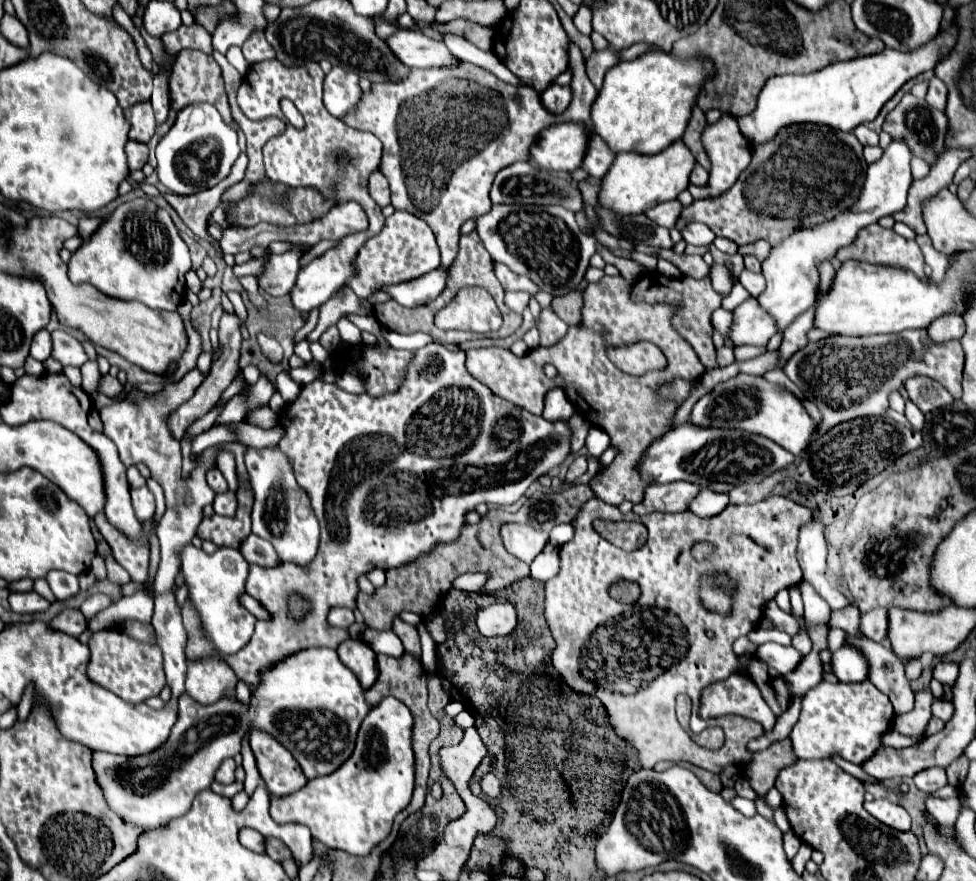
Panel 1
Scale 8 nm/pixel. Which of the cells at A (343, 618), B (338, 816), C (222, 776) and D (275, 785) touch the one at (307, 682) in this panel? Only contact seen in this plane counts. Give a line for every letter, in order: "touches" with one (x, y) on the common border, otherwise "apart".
A: apart
B: touches (350, 754)
C: touches (220, 765)
D: touches (283, 746)

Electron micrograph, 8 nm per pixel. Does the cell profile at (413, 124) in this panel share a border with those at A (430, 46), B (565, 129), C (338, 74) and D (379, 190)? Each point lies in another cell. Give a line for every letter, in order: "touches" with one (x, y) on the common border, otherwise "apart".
A: touches (436, 67)
B: touches (547, 127)
C: touches (355, 109)
D: touches (387, 182)

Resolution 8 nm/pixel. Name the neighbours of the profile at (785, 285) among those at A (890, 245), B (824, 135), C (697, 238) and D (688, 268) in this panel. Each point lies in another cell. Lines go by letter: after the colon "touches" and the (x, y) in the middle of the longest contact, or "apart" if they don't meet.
A: touches (854, 238)
B: touches (829, 219)
C: apart
D: apart

